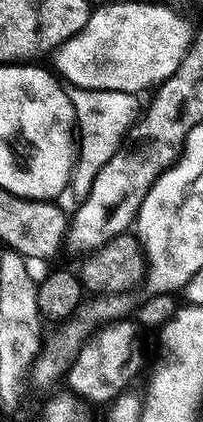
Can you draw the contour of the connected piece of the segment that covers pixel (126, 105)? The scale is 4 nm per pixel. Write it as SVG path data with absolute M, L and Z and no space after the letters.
M79 86L68 87L69 99L75 108L75 116L77 117L76 135L79 139L77 144L77 163L73 166L73 171L69 177L68 197L73 197L74 203L81 202L91 192L91 184L95 184L95 176L99 176L99 168L103 168L103 164L107 164L107 160L111 160L111 156L115 156L117 150L122 149L126 145L129 137L129 129L133 127L133 123L139 117L139 106L137 110L138 95L128 94L127 92L115 92L114 90L88 90Z

